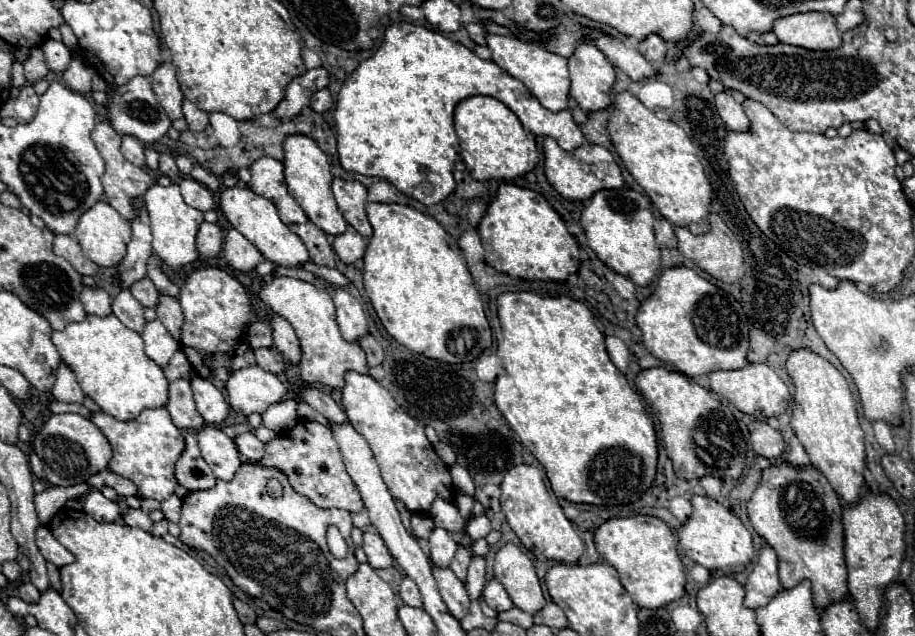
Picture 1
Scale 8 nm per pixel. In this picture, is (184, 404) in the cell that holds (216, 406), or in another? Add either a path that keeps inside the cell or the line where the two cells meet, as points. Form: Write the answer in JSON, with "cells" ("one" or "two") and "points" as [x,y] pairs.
{"cells":"two","points":[[190,380],[197,410],[205,419],[206,425]]}

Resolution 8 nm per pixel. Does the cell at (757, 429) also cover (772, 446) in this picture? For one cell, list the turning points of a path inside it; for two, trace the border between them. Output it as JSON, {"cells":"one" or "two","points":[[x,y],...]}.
{"cells":"one","points":[[763,440]]}

